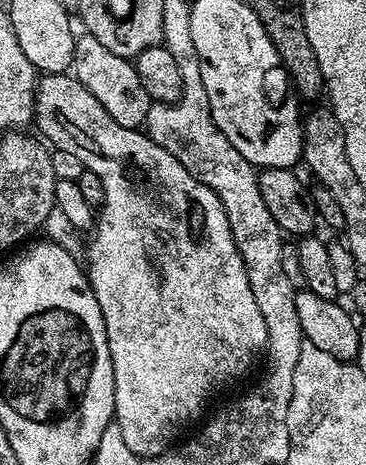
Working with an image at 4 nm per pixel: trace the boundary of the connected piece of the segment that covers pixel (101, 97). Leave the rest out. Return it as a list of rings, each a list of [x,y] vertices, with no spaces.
[[[81,33],[76,36],[73,45],[71,74],[93,94],[103,109],[107,109],[107,113],[111,113],[113,120],[119,121],[119,125],[144,128],[151,101],[147,97],[147,89],[143,89],[143,81],[139,81],[136,66],[130,60],[111,53],[111,49],[95,41],[93,35]]]

